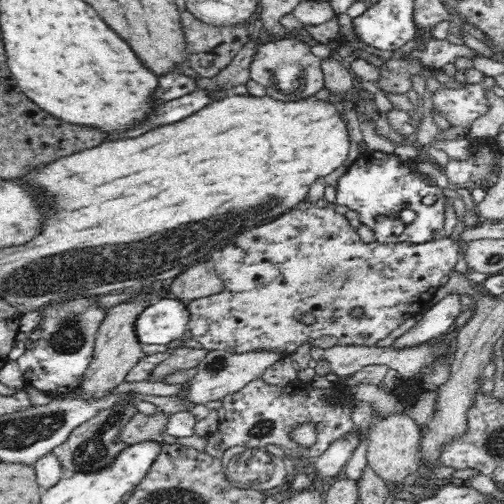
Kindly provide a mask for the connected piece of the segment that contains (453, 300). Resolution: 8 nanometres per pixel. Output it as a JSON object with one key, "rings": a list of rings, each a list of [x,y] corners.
{"rings":[[[448,294],[438,304],[434,304],[428,312],[424,312],[422,319],[406,331],[393,343],[394,347],[412,347],[436,339],[441,334],[451,333],[455,320],[463,307],[460,306],[458,294]]]}

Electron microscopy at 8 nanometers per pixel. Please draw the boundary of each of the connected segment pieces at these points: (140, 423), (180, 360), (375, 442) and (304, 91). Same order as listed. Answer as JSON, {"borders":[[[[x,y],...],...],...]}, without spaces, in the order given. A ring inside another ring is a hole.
{"borders":[[[[161,410],[152,416],[138,412],[138,414],[130,416],[130,420],[118,430],[118,437],[128,446],[146,441],[164,446],[164,434],[166,434],[168,419],[168,416],[164,416]]],[[[180,347],[170,350],[170,356],[161,362],[154,370],[148,380],[161,381],[162,378],[178,372],[178,370],[188,370],[188,368],[197,367],[200,361],[206,356],[207,350],[202,348]]],[[[406,410],[377,420],[365,435],[367,438],[367,464],[382,480],[395,487],[410,474],[418,472],[421,446],[421,428]]],[[[275,38],[264,42],[254,53],[250,66],[251,79],[265,86],[268,94],[278,100],[312,97],[325,86],[321,59],[311,51],[313,41],[299,38]]]]}

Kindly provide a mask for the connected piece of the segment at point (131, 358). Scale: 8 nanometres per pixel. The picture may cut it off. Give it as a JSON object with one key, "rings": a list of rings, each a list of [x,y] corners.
{"rings":[[[155,291],[149,293],[131,292],[137,294],[135,301],[120,303],[108,310],[106,318],[100,325],[100,330],[96,336],[94,356],[92,362],[82,375],[80,386],[76,392],[80,394],[80,400],[84,402],[94,402],[94,400],[104,400],[116,386],[120,386],[126,380],[126,375],[136,366],[136,363],[144,356],[143,345],[138,341],[134,322],[148,306],[160,300],[159,294]]]}

